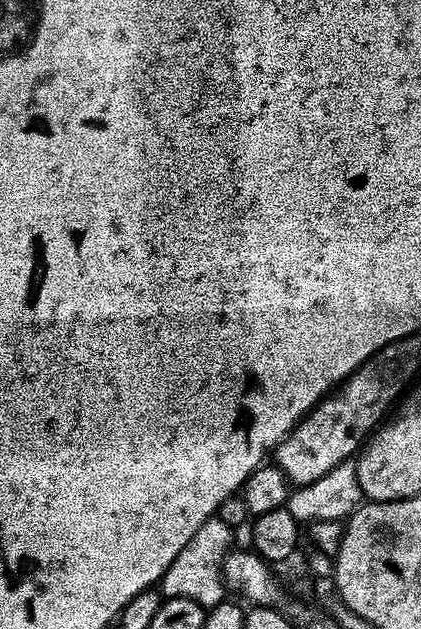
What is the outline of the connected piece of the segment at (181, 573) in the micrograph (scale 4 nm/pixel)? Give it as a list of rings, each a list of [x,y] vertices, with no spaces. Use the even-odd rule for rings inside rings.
[[[220,518],[204,521],[196,533],[192,533],[192,541],[180,549],[176,561],[163,573],[160,580],[160,591],[167,599],[188,597],[188,601],[196,601],[202,607],[213,609],[227,598],[228,588],[222,578],[222,566],[226,560],[226,552],[231,550],[230,535],[232,529],[224,525]]]

